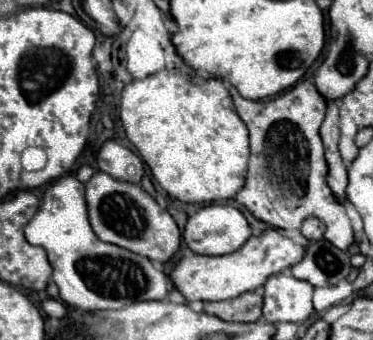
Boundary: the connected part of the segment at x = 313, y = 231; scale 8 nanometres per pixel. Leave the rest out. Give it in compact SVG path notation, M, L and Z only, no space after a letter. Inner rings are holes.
M305 218L301 226L301 234L309 240L319 240L321 238L321 220L319 218Z

